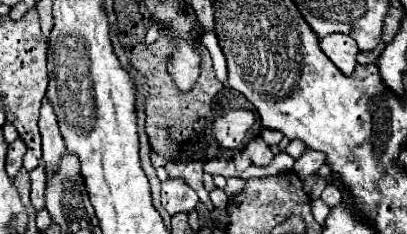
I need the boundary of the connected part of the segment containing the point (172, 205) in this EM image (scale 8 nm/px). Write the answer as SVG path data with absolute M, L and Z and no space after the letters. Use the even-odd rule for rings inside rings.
M168 178L162 182L162 206L164 210L174 216L178 212L190 212L198 204L198 194L178 178Z

